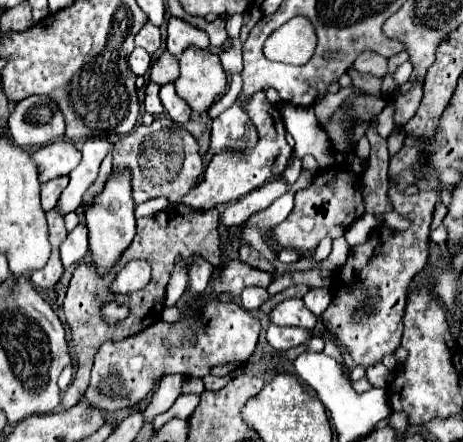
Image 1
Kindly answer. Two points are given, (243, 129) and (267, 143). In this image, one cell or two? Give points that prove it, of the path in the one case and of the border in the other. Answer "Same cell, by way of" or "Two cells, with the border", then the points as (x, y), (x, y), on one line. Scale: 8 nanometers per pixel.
Two cells, with the border (243, 152), (247, 153), (251, 148), (256, 148), (257, 138), (259, 138), (256, 126), (243, 110)

